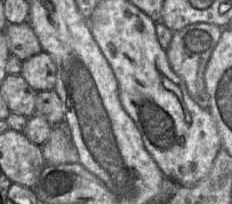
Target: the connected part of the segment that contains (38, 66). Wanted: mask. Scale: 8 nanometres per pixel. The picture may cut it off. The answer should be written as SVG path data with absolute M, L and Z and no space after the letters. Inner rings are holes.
M41 51L22 62L20 75L37 92L52 90L56 84L56 65L47 52Z

